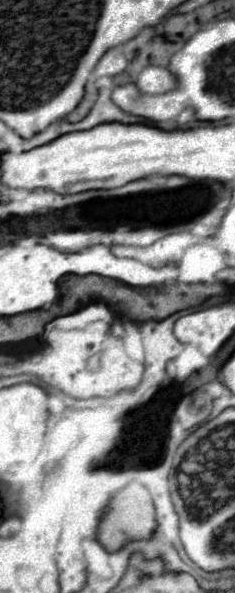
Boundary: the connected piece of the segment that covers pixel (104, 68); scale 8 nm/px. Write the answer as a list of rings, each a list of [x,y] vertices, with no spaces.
[[[113,47],[113,49],[109,49],[103,57],[101,57],[101,61],[97,63],[97,67],[95,67],[95,77],[103,77],[103,75],[117,75],[117,73],[121,73],[123,69],[127,67],[127,59],[125,59],[125,55],[121,53],[121,49],[119,47]]]

